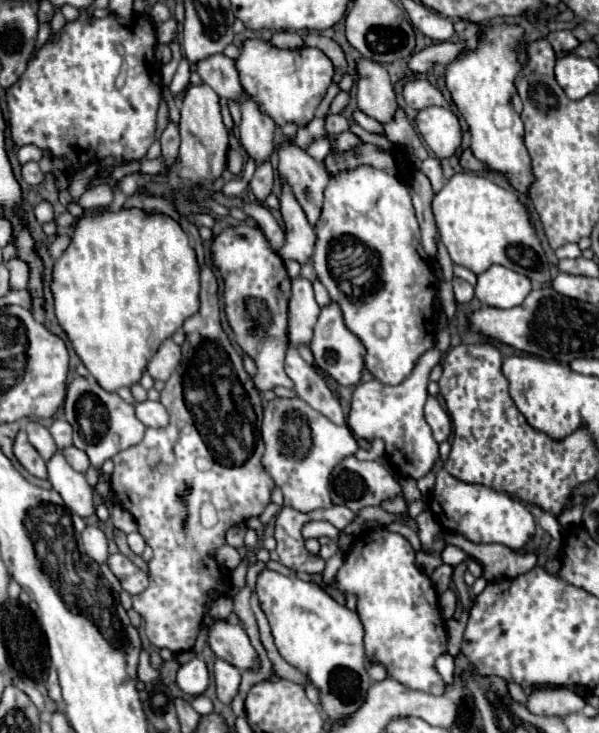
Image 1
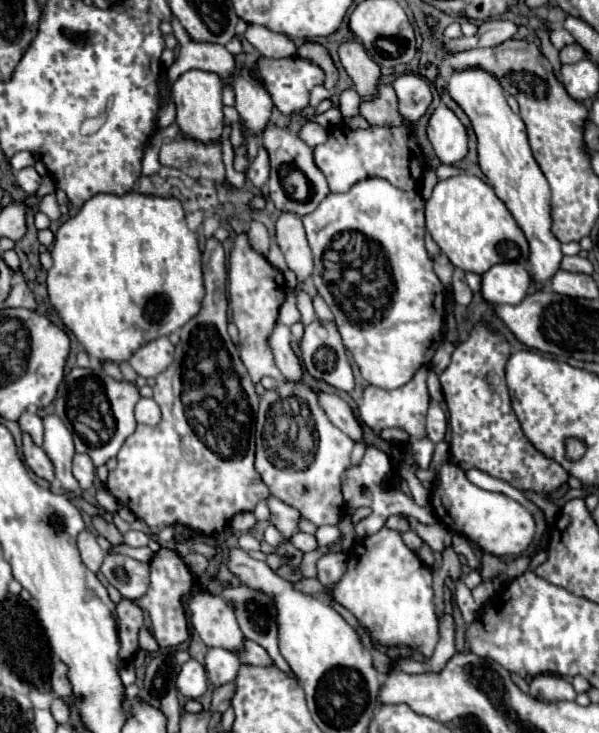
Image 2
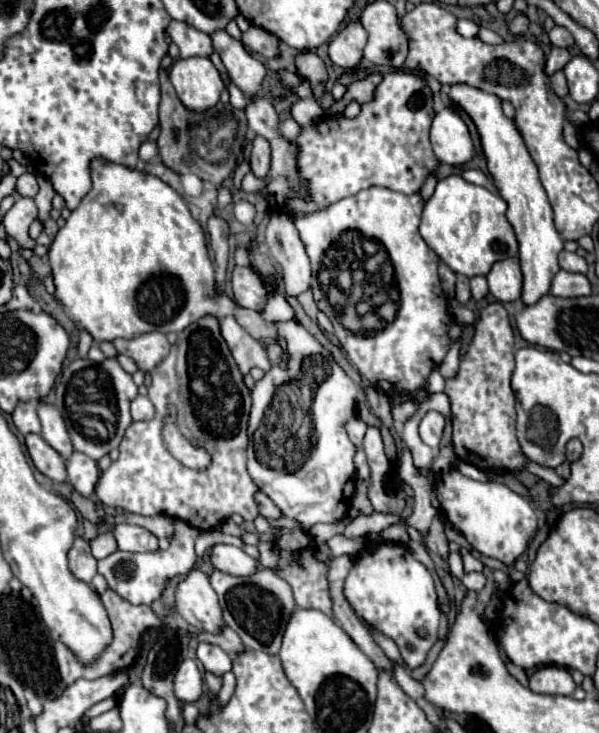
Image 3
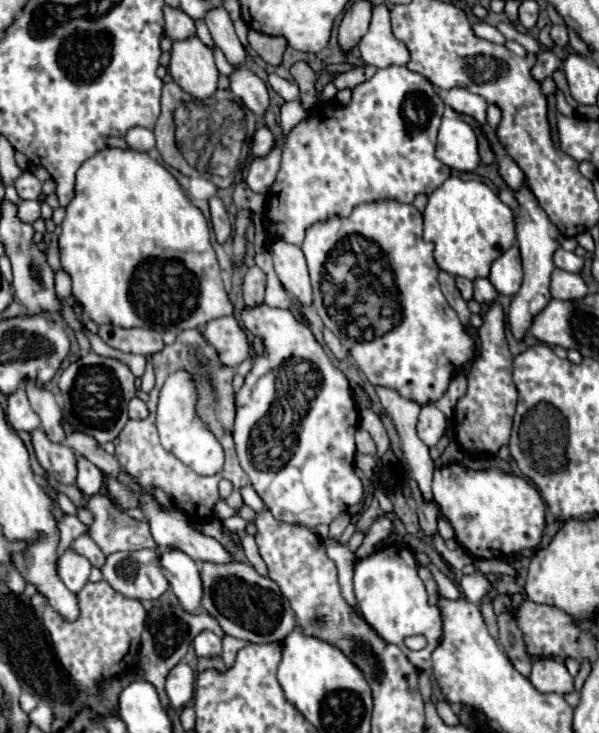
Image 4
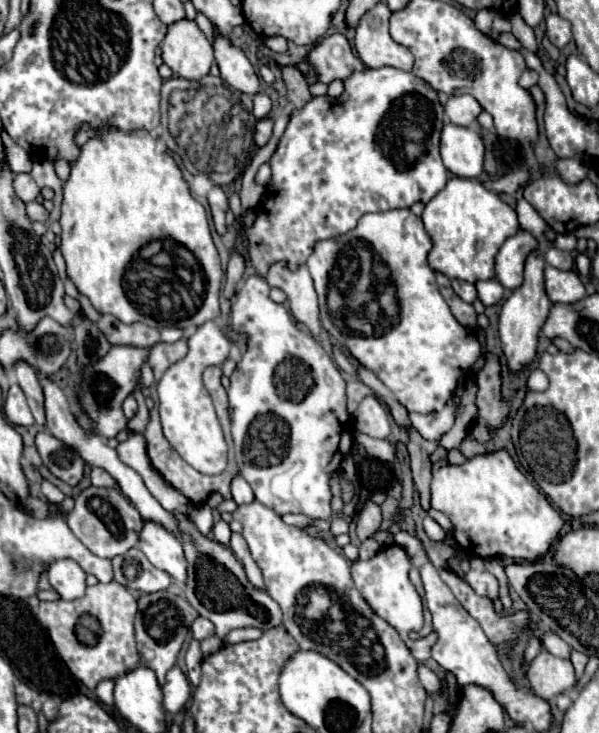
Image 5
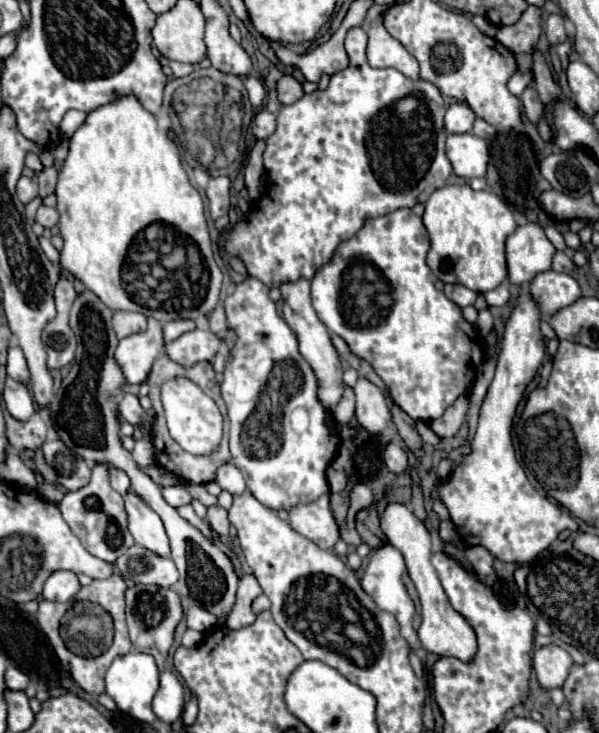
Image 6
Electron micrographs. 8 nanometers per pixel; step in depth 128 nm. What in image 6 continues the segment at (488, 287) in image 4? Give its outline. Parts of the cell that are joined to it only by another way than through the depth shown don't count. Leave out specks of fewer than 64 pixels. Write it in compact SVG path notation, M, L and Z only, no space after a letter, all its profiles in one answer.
M500 284L498 288L494 288L494 290L486 292L486 294L484 294L484 298L486 298L488 306L504 306L504 304L508 302L508 298L510 298L508 286L506 286L506 284Z

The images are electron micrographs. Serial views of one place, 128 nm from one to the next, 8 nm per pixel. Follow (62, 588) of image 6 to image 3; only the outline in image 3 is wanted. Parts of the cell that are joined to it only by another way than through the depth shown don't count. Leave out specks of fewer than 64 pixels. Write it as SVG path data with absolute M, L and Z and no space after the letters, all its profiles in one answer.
M76 538L74 540L74 546L68 554L70 558L70 570L76 578L84 580L84 582L90 582L96 574L96 558L92 556L90 548L88 548L88 540L86 538Z

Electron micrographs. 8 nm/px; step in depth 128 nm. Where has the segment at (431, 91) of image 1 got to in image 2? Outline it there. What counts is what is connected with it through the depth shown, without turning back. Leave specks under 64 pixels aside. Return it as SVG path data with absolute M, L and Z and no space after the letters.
M402 74L394 80L392 86L398 94L398 106L400 106L400 114L404 118L408 118L410 122L416 122L420 116L426 114L426 110L432 102L432 92L420 76Z

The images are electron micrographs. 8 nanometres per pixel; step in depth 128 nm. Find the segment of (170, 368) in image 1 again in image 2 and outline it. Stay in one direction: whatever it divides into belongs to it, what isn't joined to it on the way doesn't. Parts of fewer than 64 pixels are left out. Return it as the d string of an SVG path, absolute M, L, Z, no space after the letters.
M162 336L158 340L144 344L138 352L134 352L130 364L140 376L152 378L164 372L172 364L172 358L174 358L174 344L166 336Z

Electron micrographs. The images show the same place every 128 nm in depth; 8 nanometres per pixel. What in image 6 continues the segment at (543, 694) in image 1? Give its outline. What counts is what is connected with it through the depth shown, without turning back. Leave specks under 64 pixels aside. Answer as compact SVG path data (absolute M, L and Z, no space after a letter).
M548 644L544 648L538 648L532 658L536 680L540 682L540 686L544 690L562 688L572 664L574 664L572 656L556 644Z

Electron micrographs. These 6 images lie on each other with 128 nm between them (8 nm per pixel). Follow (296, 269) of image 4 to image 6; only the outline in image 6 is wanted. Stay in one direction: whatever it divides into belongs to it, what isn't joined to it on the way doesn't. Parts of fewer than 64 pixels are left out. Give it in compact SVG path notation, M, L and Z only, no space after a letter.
M300 278L296 282L286 282L280 284L280 292L282 292L283 310L282 316L287 324L296 332L298 336L298 344L300 344L300 354L304 356L304 360L312 366L312 370L316 372L318 380L320 380L320 390L318 396L322 400L322 404L328 410L334 410L334 406L338 404L340 396L342 396L342 366L338 360L338 352L330 342L328 330L326 326L320 322L314 306L312 306L312 298L310 298L310 282Z

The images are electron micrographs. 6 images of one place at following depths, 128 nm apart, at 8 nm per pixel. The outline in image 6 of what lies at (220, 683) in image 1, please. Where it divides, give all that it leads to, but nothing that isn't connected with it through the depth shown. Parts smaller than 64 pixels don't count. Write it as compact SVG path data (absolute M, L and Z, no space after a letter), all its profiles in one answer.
M200 606L188 608L186 610L186 620L188 620L188 628L198 630L198 632L206 632L212 626L216 626L216 618L208 610L204 610Z

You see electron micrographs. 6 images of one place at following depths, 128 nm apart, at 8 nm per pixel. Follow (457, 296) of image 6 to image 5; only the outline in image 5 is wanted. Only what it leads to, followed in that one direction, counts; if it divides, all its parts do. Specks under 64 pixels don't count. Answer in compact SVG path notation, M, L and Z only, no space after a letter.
M454 280L452 282L454 292L464 300L464 302L474 302L476 300L476 288L464 280Z

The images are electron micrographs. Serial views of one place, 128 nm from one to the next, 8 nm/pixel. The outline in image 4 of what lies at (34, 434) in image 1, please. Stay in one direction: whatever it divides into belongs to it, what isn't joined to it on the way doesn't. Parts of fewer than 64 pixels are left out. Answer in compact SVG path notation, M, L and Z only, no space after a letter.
M20 388L16 394L12 394L8 398L8 410L6 410L8 422L14 430L26 430L32 432L40 426L40 418L36 416L36 412L32 410L28 396L24 392L24 388Z

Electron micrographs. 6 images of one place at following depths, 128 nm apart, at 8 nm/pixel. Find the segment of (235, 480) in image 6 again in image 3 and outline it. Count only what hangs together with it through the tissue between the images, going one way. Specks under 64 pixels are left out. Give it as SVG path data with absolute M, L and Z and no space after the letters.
M256 492L256 502L258 502L258 506L260 506L260 514L266 516L268 520L278 520L278 518L282 518L280 508L276 508L276 504L274 504L264 492Z

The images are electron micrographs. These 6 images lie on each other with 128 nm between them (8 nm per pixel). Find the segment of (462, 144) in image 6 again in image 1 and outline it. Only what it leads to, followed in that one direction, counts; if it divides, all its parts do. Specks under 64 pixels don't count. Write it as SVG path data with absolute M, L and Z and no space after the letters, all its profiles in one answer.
M428 106L418 110L414 126L438 158L450 158L460 148L460 124L456 114L448 108Z

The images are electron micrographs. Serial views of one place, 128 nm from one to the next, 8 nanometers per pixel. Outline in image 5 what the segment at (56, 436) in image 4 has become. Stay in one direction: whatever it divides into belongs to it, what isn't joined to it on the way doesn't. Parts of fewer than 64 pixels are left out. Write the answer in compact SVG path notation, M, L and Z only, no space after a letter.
M20 362L20 364L16 364L14 374L16 374L20 388L24 390L26 398L28 398L28 404L30 404L30 410L36 418L36 424L44 426L44 390L40 388L40 380L38 380L36 370L30 364Z

